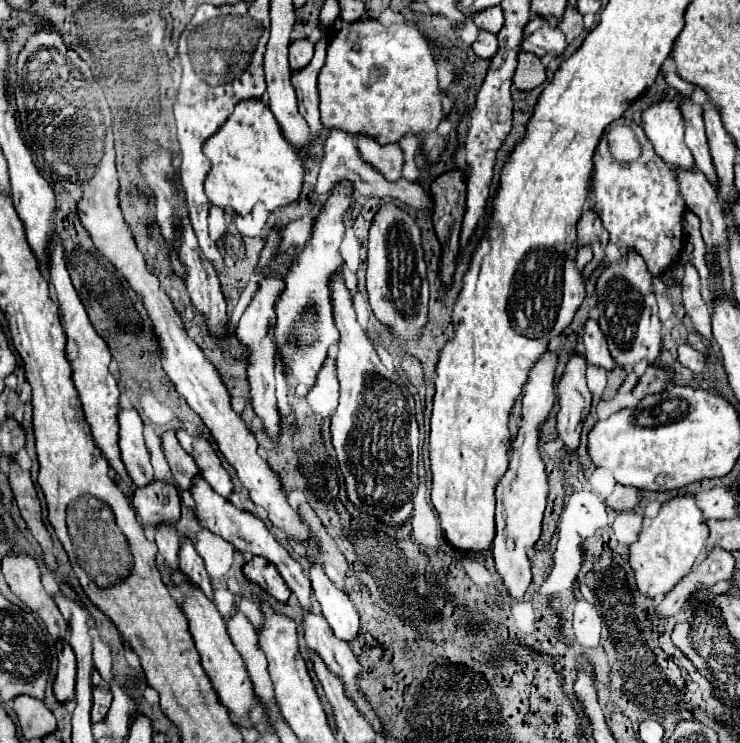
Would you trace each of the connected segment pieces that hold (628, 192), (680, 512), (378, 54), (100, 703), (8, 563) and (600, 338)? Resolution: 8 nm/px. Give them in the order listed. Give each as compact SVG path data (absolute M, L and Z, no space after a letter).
M623 117L603 131L595 149L589 195L595 213L609 231L609 239L619 245L623 257L633 249L645 259L653 277L659 277L679 261L683 249L685 199L679 191L677 173L655 153L649 137L647 143L639 141L637 133Z
M687 495L673 497L665 503L657 517L643 519L643 529L639 539L629 547L629 567L635 575L635 583L641 595L655 597L667 595L699 561L709 529L695 501Z
M359 19L339 29L327 49L325 65L319 71L319 99L321 99L321 123L329 129L341 129L349 135L369 135L381 145L399 141L405 133L425 131L423 149L429 161L437 161L445 147L445 139L437 135L437 125L443 119L441 89L437 83L435 57L429 41L419 33L417 27L397 23L383 27L377 19Z
M95 671L93 673L93 711L91 711L91 721L103 721L107 717L107 711L111 707L113 695L107 687L107 683L103 681L103 677Z
M9 553L1 561L3 575L11 591L39 617L45 621L47 631L53 637L65 637L67 623L63 615L59 613L53 597L47 595L47 591L41 585L41 571L33 557L27 553Z
M589 319L585 325L585 333L583 333L583 343L585 343L585 359L589 365L597 365L603 367L605 371L611 371L615 367L609 349L607 349L607 339L599 329L599 323Z

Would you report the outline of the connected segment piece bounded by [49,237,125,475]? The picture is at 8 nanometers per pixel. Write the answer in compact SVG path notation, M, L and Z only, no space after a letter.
M57 237L53 239L53 247L51 247L49 273L51 273L49 279L53 285L53 293L59 303L59 311L63 315L63 329L67 333L67 353L69 353L69 361L73 367L73 381L79 391L87 423L91 425L93 439L99 445L99 449L103 451L103 455L107 457L107 461L111 463L113 471L117 471L117 475L125 475L125 467L121 467L121 457L117 455L117 419L115 417L117 417L117 409L119 409L119 389L117 389L117 383L109 371L111 353L109 353L107 343L93 329L93 325L85 313L85 307L83 307L77 291L71 285L71 279L69 279L65 261L63 261L63 247Z

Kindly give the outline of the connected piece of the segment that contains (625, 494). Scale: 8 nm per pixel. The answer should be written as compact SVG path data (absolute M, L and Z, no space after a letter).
M617 485L615 491L607 497L607 505L615 511L631 511L637 509L641 503L639 499L639 489L635 487L625 487L625 485Z

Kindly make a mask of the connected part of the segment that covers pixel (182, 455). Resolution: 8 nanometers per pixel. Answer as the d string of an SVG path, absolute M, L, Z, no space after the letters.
M165 431L161 435L161 449L165 453L165 459L167 459L169 467L171 467L175 485L183 491L187 487L191 487L191 477L197 473L197 465L193 463L193 457L183 451L183 447L179 445L173 431Z

